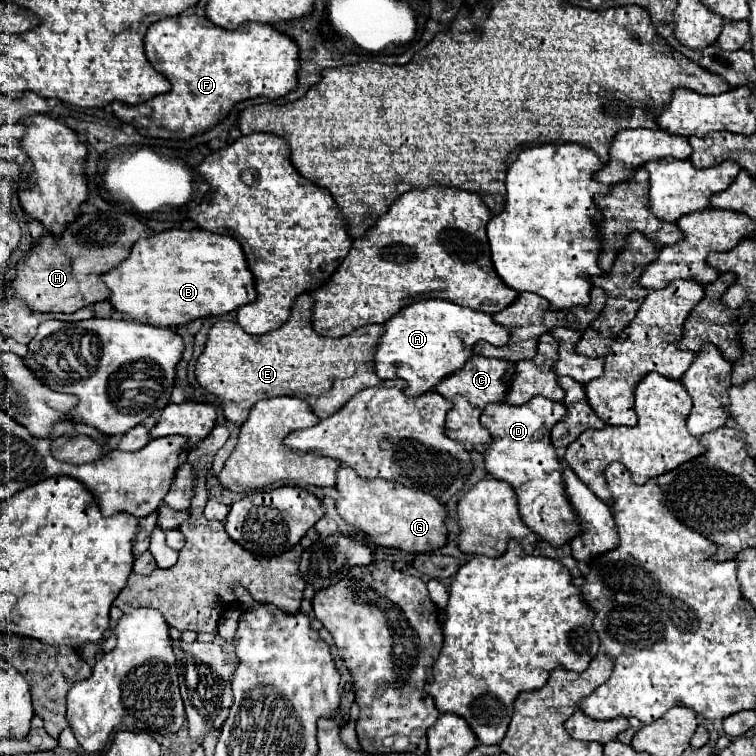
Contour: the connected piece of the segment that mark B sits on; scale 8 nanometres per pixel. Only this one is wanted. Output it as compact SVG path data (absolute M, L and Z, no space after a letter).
M168 229L138 239L130 257L102 273L100 279L112 291L108 301L118 313L156 327L178 327L198 317L224 315L252 303L256 297L254 279L240 243L204 229Z

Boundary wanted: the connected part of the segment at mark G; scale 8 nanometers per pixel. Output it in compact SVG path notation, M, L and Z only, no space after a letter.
M348 467L338 469L336 491L338 515L356 535L366 537L374 545L394 547L408 553L428 553L446 543L444 505L428 493L408 489L400 483L388 483L384 479L362 479Z

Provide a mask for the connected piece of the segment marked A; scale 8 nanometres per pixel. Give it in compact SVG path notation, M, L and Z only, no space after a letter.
M420 299L402 307L384 323L384 333L374 349L374 373L380 379L400 377L406 381L406 395L420 395L434 389L446 375L458 371L472 355L476 341L506 345L508 331L482 311L472 311L444 299Z

